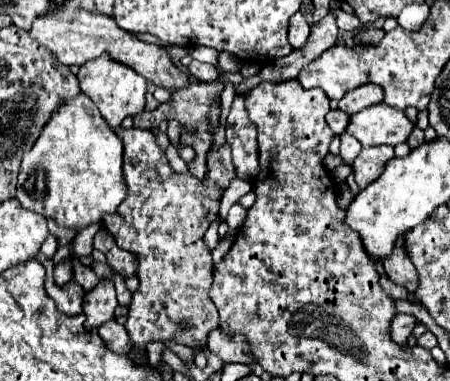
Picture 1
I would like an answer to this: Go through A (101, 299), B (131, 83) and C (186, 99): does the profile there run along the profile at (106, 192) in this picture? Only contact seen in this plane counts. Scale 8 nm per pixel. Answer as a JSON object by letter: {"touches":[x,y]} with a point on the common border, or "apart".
{"A":"apart","B":{"touches":[98,111]},"C":"apart"}

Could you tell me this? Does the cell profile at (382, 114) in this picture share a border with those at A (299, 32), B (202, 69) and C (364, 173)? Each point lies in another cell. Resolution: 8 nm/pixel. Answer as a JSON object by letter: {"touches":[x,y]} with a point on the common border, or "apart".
{"A":"apart","B":"apart","C":{"touches":[378,145]}}

